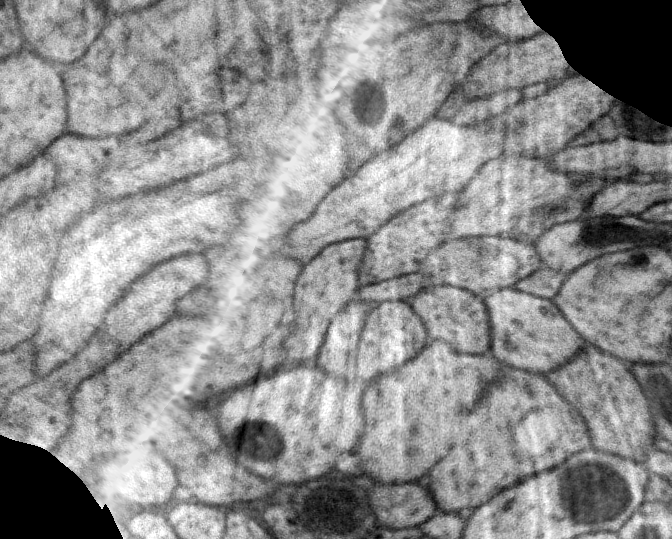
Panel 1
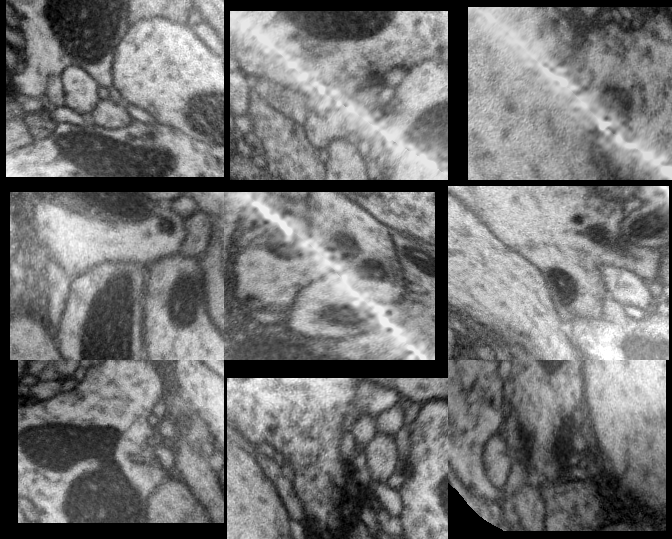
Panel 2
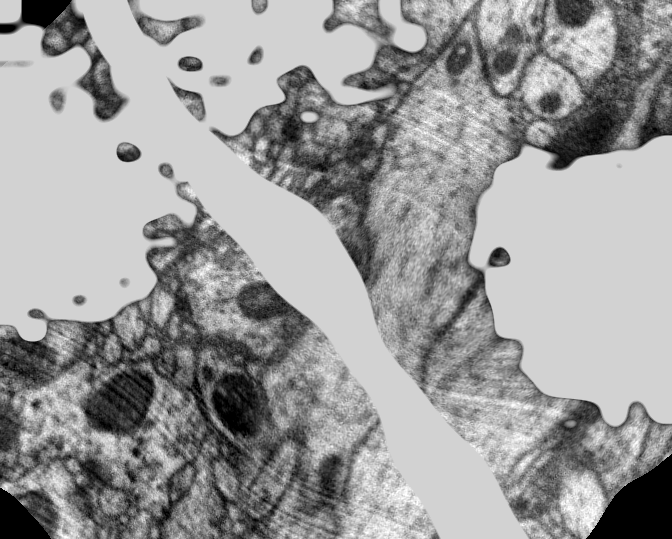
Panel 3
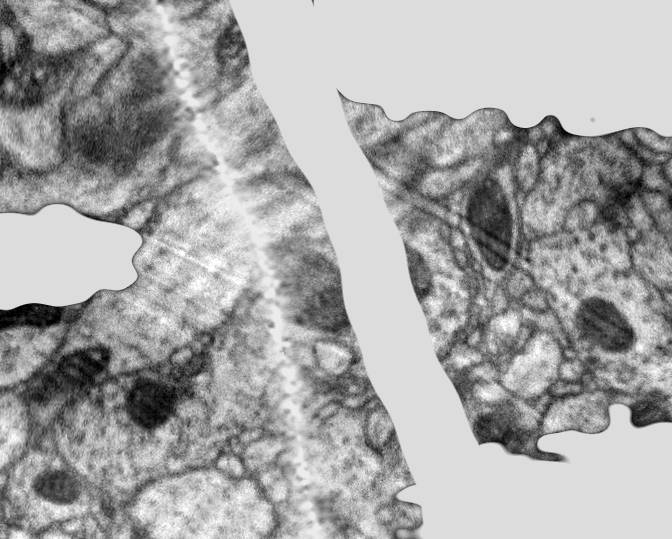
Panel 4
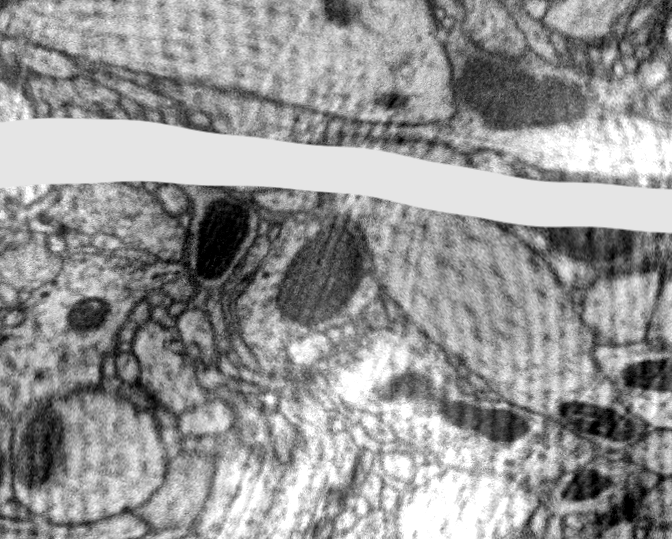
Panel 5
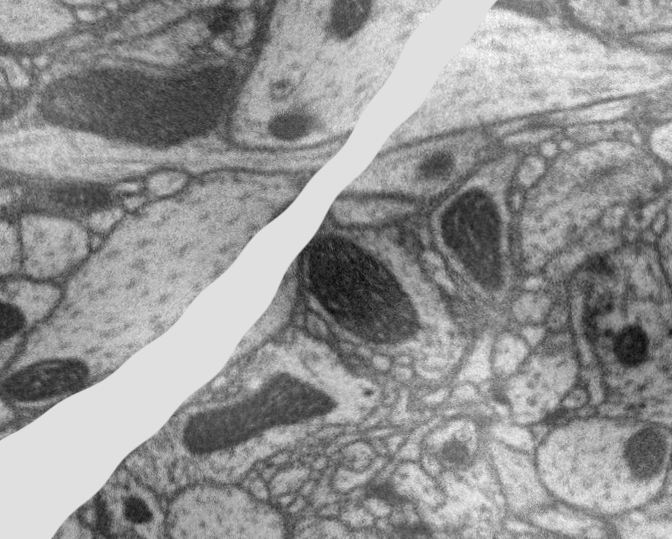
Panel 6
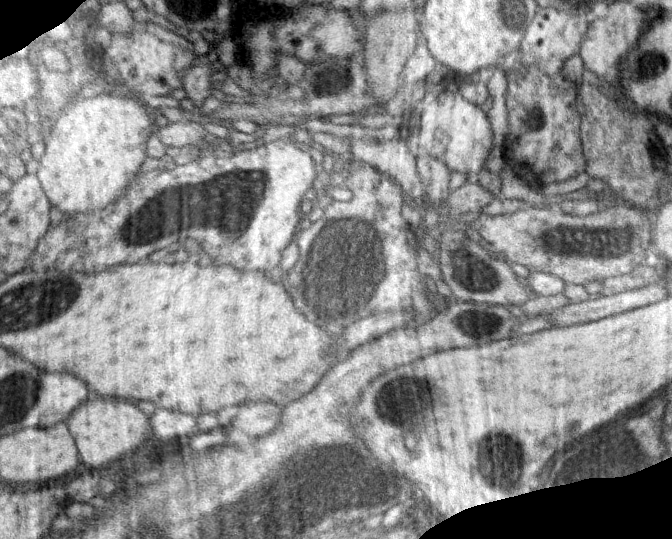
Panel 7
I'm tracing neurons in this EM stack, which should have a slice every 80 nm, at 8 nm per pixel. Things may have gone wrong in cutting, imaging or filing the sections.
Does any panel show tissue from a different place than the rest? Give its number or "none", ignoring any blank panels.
1

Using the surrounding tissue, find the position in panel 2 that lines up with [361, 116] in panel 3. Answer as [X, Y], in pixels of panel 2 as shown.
[307, 503]

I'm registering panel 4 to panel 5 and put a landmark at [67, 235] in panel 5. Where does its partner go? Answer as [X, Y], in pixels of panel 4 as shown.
[618, 196]

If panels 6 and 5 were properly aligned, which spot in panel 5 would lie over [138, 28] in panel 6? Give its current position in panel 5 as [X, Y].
[509, 10]

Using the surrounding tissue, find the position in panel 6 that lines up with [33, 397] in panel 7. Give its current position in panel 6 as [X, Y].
[1, 310]

